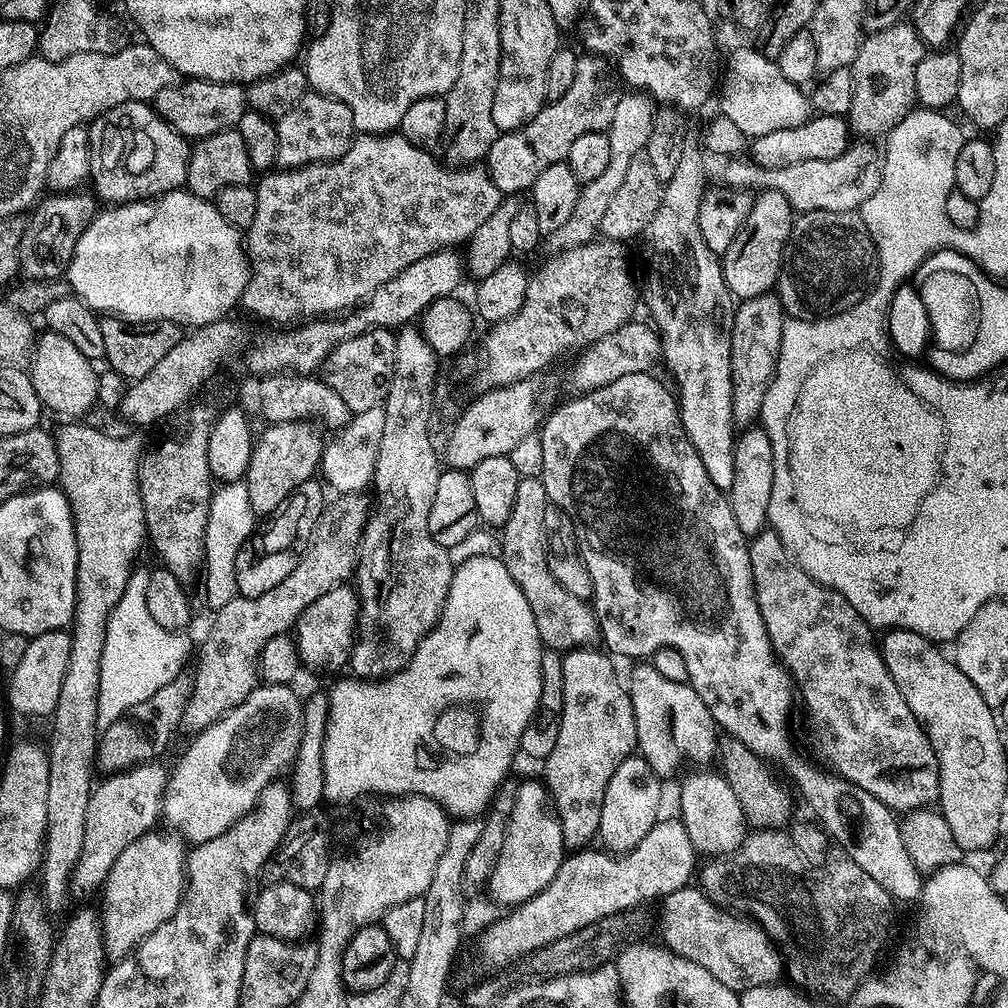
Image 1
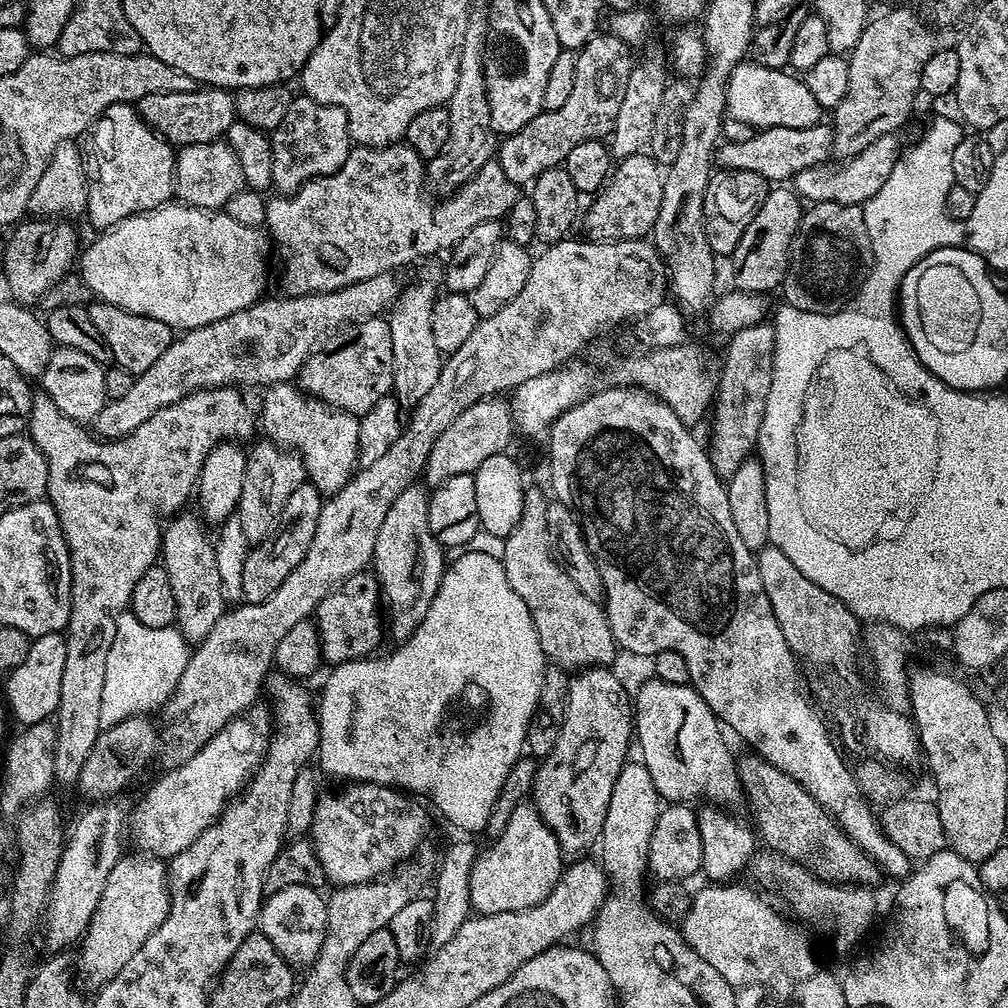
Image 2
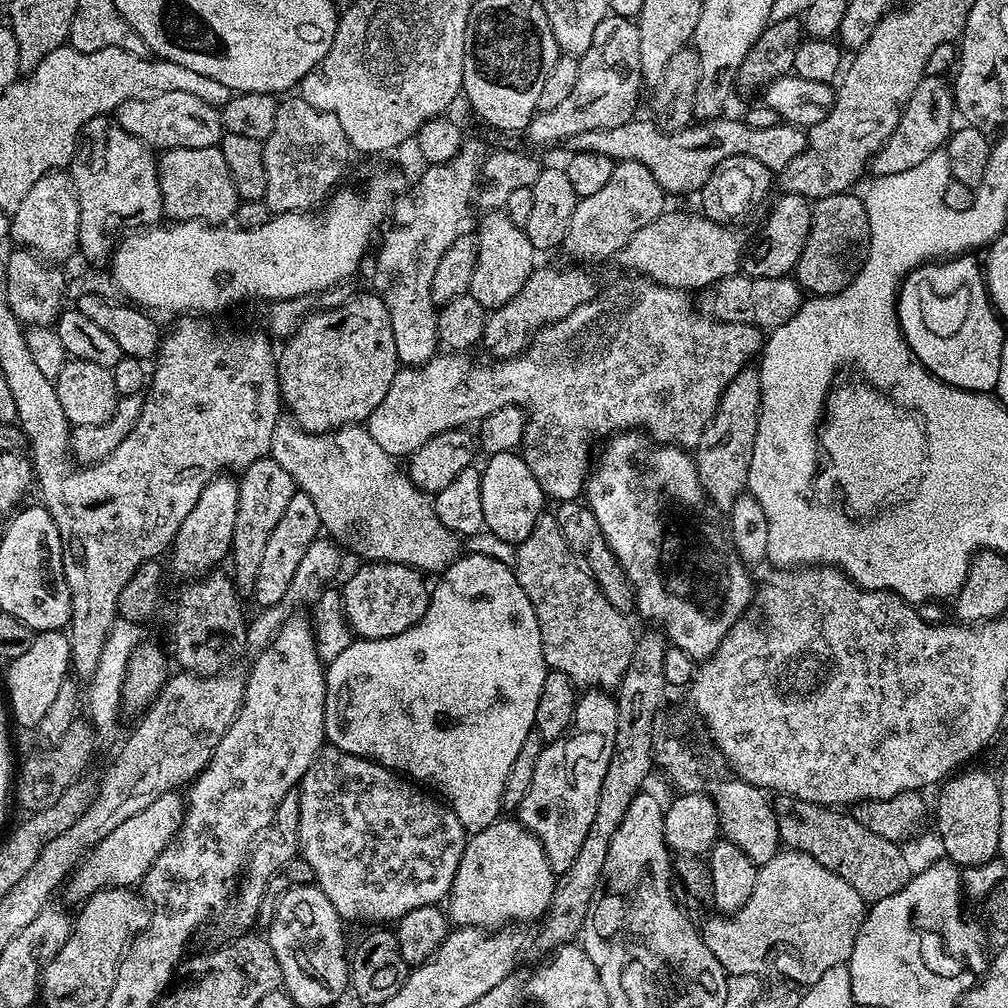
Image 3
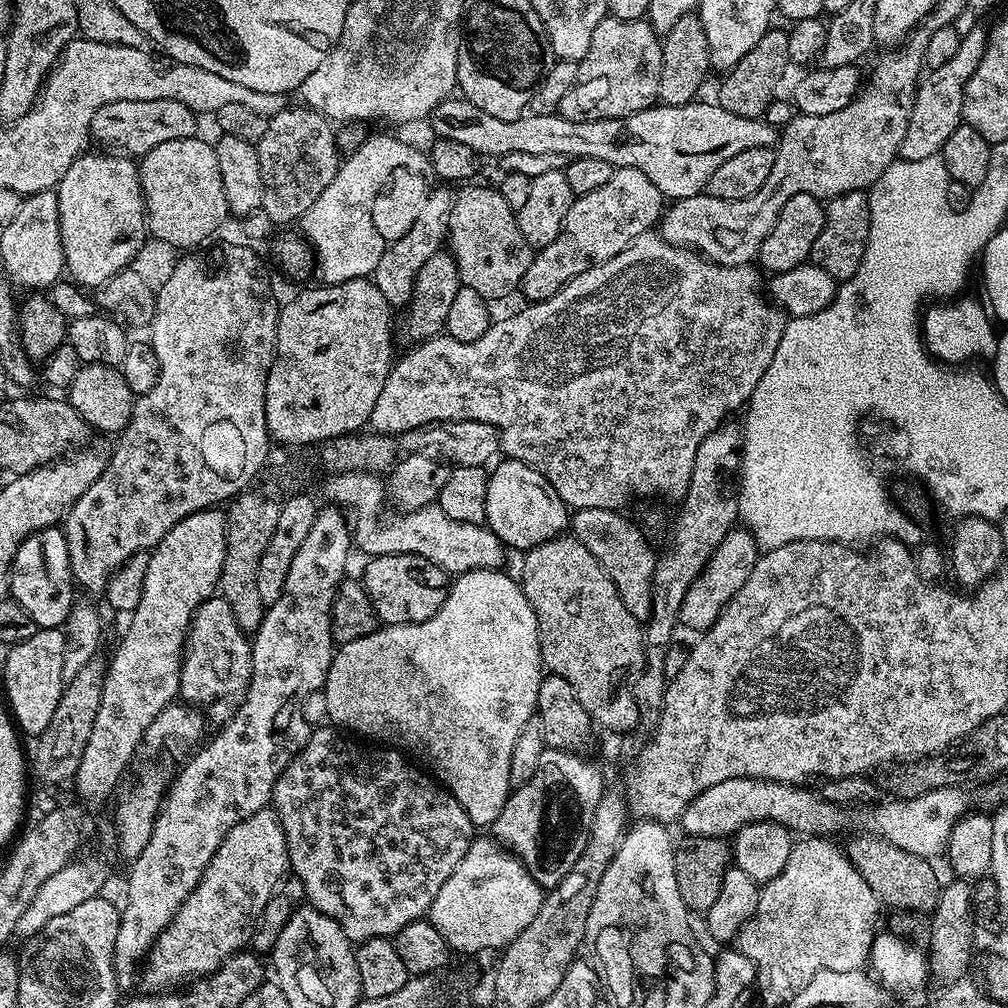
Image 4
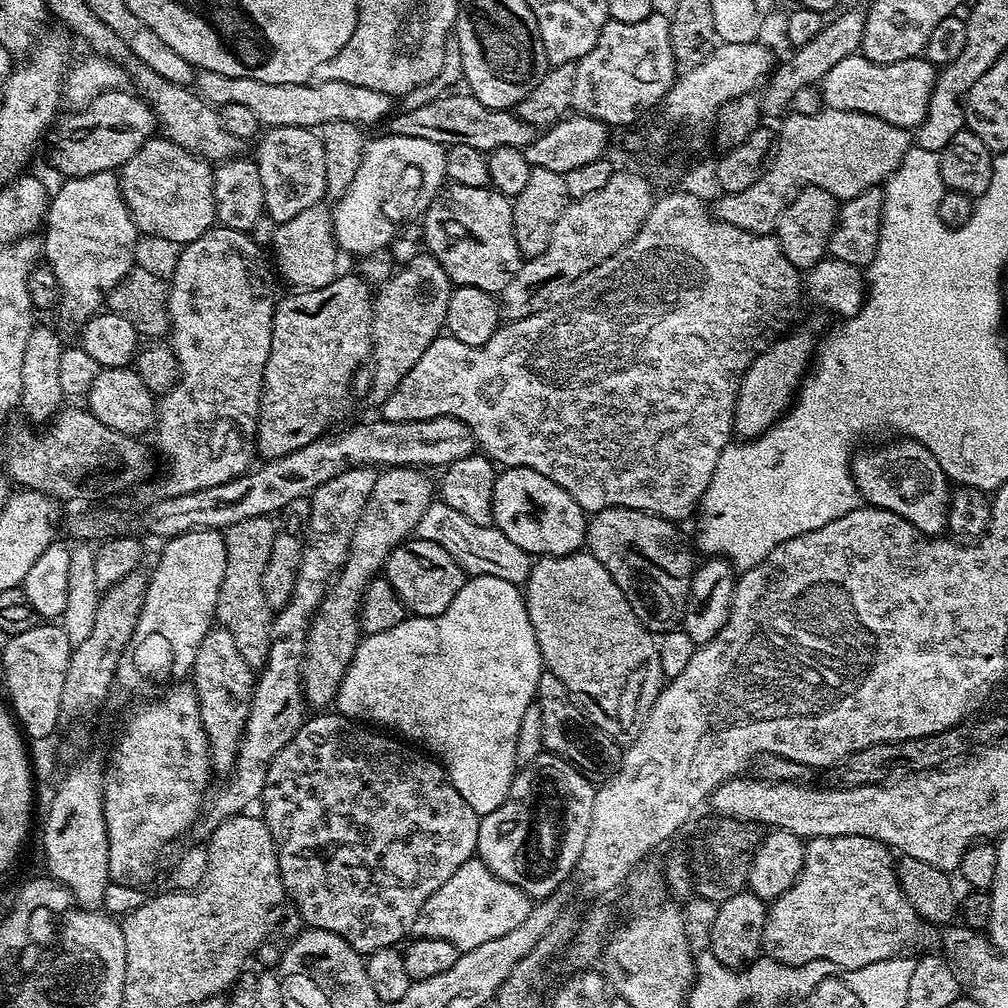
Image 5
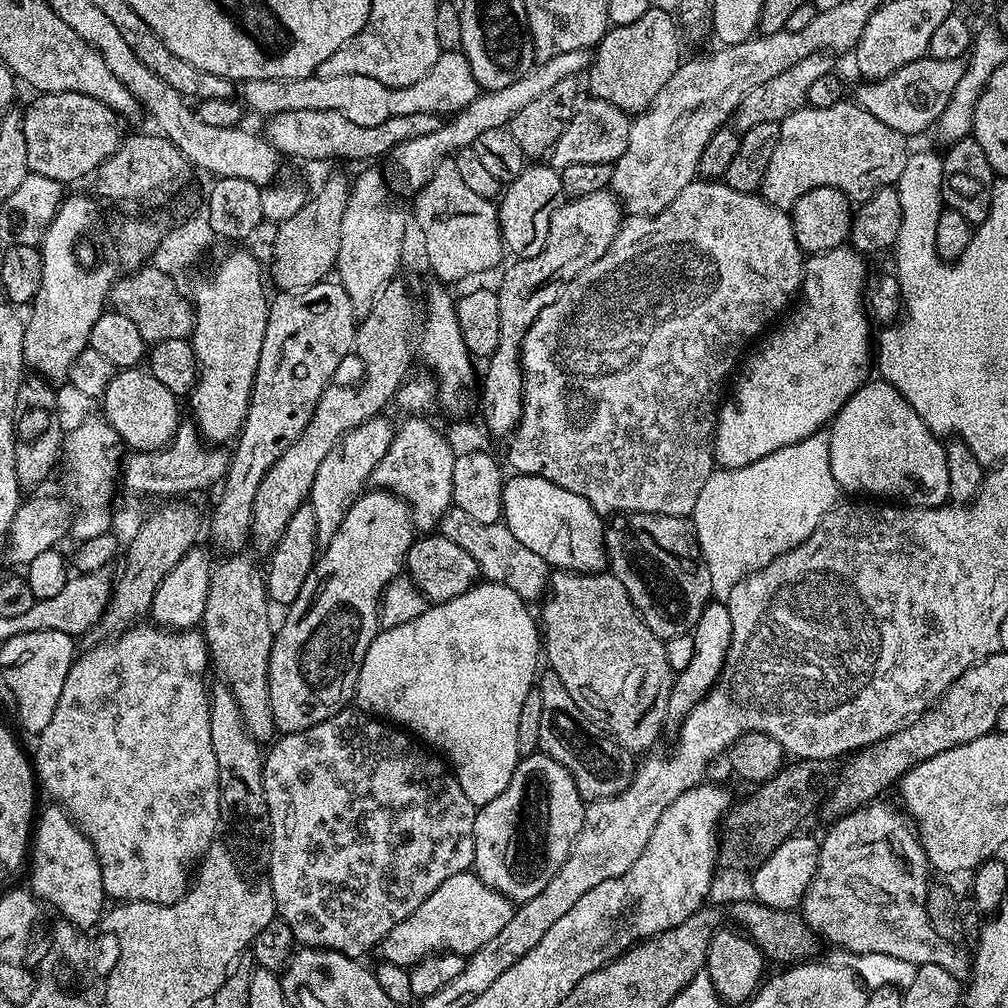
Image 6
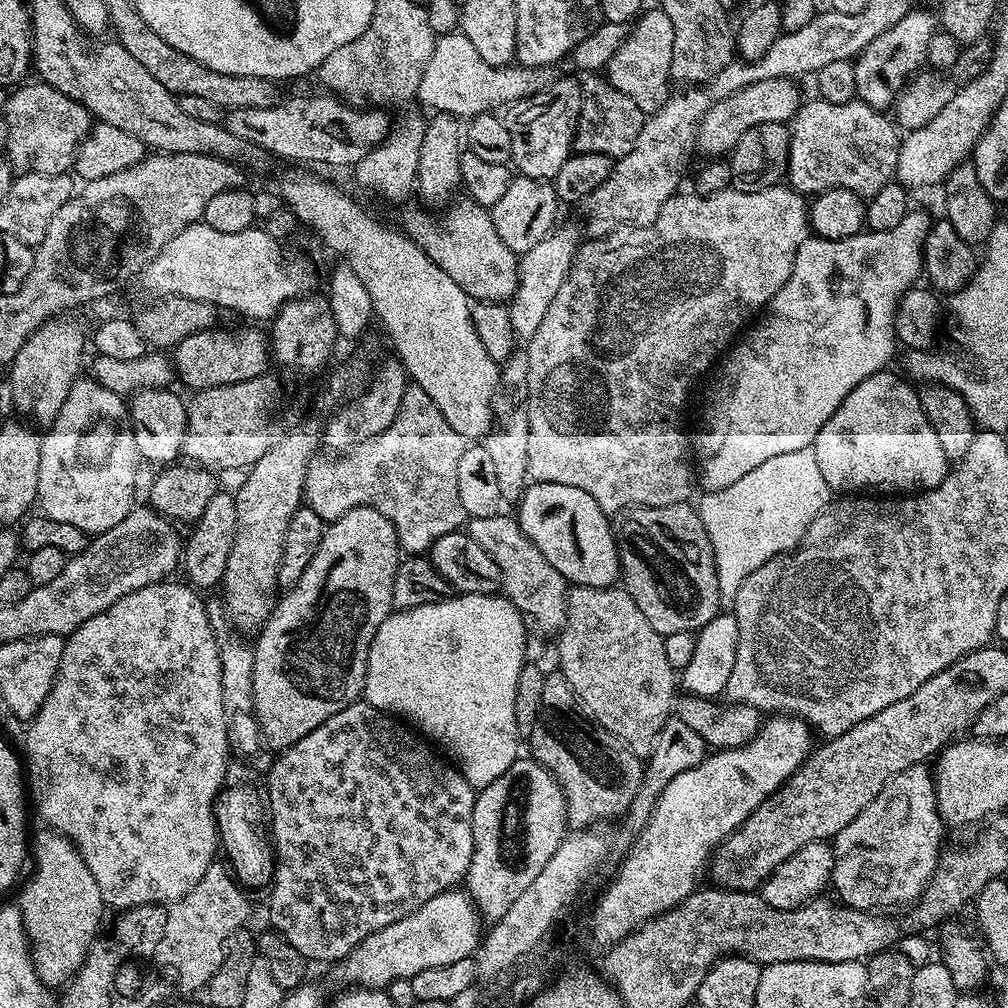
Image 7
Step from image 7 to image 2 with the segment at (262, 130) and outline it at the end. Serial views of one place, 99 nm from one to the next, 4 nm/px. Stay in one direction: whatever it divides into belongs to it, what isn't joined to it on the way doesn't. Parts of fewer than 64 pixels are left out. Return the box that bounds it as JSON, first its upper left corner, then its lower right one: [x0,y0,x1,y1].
[718,122,832,182]

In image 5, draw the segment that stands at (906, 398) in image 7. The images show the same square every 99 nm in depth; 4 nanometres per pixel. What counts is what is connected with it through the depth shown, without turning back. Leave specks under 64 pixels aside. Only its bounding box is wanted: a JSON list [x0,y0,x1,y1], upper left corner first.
[852,438,950,538]

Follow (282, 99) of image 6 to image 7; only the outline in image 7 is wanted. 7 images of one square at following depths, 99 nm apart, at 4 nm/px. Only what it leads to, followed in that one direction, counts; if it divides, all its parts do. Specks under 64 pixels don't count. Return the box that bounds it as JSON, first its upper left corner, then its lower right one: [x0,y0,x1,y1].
[415,30,541,118]

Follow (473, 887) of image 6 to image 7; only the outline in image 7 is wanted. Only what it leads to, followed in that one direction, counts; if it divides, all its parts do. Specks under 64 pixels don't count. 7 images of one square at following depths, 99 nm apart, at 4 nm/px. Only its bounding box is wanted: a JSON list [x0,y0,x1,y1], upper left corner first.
[332,890,482,990]

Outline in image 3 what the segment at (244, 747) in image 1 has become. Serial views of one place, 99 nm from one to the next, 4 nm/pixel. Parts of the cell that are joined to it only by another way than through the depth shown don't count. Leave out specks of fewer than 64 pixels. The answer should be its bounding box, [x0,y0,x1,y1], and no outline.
[63,790,185,905]

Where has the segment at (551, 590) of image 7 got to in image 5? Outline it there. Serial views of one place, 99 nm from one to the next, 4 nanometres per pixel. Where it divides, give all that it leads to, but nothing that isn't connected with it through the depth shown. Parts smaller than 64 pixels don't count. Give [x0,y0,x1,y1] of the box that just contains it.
[415,502,534,586]

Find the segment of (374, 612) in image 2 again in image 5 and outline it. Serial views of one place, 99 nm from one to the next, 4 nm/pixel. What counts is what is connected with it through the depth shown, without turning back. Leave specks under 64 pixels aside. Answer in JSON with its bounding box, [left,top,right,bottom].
[382,538,466,616]

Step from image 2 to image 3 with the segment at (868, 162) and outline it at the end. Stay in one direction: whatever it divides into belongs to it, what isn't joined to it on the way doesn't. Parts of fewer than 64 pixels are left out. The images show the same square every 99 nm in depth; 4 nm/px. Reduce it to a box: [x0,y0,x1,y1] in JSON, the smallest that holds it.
[871,76,956,177]

